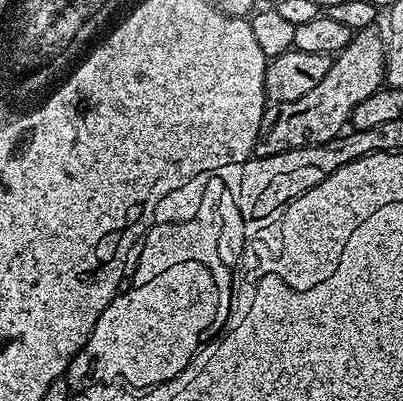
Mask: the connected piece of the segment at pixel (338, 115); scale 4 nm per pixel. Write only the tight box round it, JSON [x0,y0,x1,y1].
[254,29,387,156]

